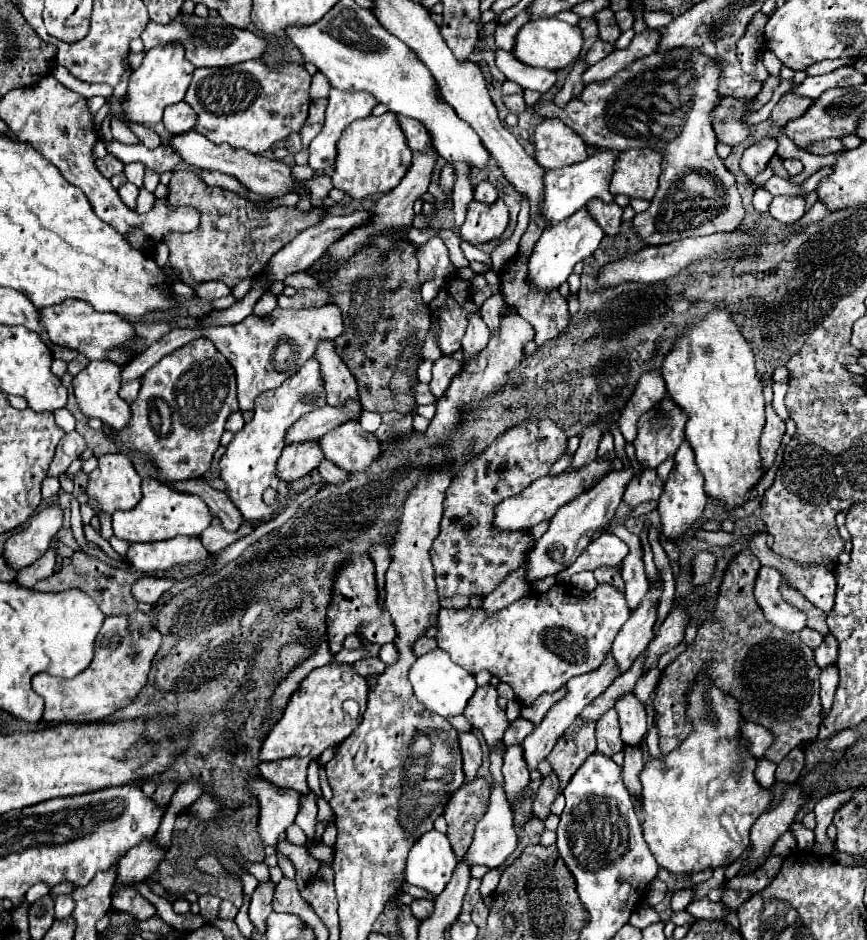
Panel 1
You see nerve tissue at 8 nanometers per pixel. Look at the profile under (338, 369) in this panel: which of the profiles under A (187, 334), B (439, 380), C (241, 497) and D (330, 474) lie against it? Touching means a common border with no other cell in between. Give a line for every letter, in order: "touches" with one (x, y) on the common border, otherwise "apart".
A: touches (319, 341)
B: apart
C: touches (320, 378)
D: apart

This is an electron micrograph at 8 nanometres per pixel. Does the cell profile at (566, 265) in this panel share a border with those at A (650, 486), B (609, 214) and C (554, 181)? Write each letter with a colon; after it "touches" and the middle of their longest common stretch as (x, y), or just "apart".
A: apart
B: touches (594, 219)
C: touches (563, 219)

